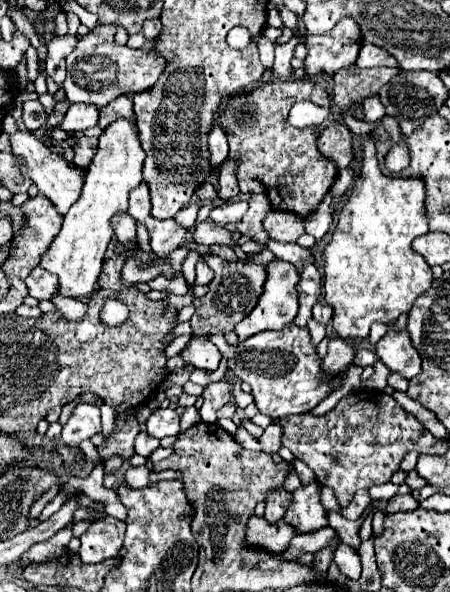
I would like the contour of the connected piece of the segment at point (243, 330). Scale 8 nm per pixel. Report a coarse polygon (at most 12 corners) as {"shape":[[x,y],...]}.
{"shape":[[274,259],[238,341],[280,331],[298,313],[296,267]]}

